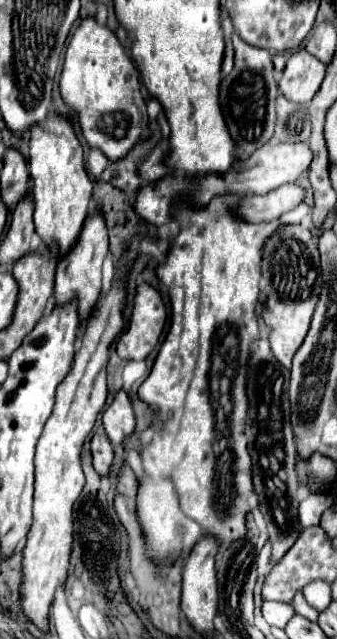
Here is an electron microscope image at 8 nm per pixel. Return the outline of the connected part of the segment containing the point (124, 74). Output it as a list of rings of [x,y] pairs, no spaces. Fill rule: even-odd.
[[[92,17],[80,23],[68,43],[60,91],[64,101],[76,109],[82,135],[88,145],[100,149],[110,161],[126,157],[138,141],[150,137],[140,73],[130,55],[126,55],[114,31],[98,25]]]

